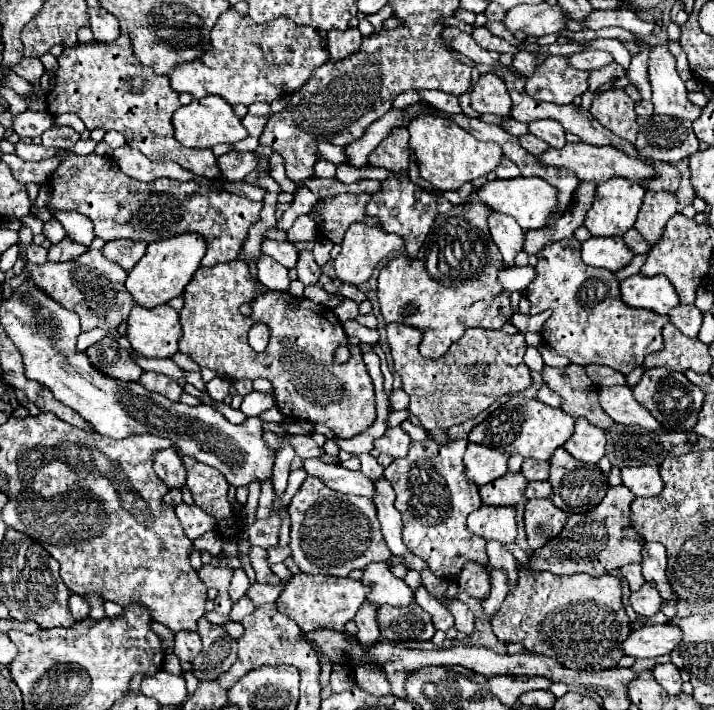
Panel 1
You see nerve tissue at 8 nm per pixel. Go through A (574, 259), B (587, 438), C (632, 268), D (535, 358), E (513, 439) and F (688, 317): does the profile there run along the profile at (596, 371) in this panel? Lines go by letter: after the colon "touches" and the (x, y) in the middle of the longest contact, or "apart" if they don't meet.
A: touches (607, 366)
B: apart
C: apart
D: apart
E: apart
F: apart

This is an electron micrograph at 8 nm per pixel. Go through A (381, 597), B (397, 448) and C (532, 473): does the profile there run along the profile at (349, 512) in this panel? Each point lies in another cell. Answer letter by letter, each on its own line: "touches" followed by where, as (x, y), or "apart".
A: touches (372, 562)
B: apart
C: apart

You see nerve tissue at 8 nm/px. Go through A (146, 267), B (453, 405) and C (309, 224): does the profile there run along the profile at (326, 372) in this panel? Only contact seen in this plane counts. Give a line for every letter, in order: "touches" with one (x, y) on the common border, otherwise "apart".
A: touches (190, 281)
B: apart
C: apart

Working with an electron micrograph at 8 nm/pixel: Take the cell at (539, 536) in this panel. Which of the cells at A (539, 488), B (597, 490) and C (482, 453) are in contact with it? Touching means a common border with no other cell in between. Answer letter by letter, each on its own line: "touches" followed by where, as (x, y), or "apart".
A: touches (537, 498)
B: touches (557, 507)
C: apart

